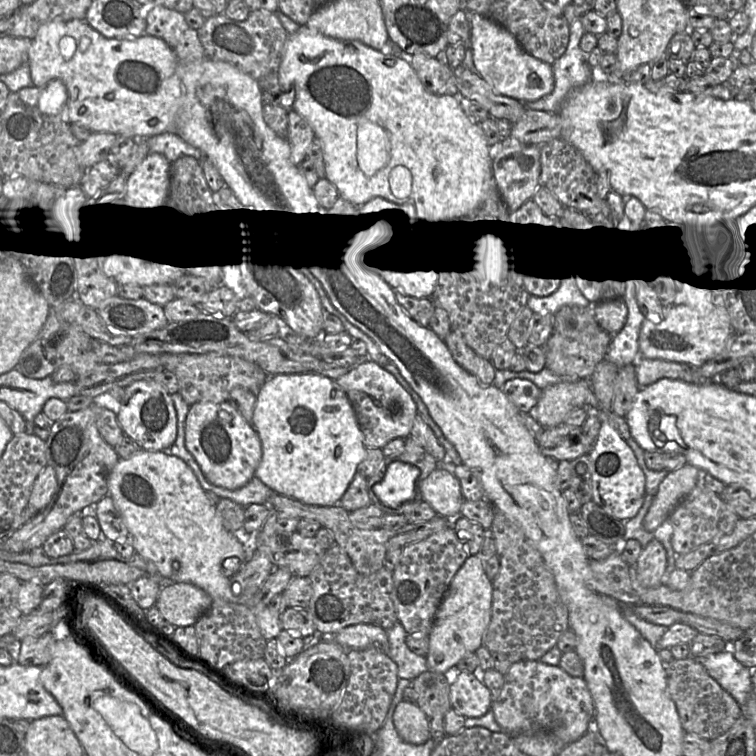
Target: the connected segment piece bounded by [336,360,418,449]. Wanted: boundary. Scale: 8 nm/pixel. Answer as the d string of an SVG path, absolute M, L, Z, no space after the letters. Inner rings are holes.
M364 361L337 378L336 382L352 404L365 447L382 449L395 438L410 436L413 421L418 414L416 404L393 374L378 363Z

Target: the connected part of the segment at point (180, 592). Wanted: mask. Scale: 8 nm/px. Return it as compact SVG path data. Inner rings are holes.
M174 582L161 588L155 606L165 621L176 627L184 627L194 625L212 602L212 597L200 587Z

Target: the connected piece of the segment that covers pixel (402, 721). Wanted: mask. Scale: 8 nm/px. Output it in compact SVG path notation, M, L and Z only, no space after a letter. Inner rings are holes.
M401 701L394 711L394 726L401 737L410 744L423 744L431 738L430 719L417 704Z

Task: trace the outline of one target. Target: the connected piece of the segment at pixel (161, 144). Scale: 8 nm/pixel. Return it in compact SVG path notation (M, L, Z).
M163 133L148 139L148 147L151 153L159 153L172 163L183 156L192 156L197 159L201 166L204 154L197 148L186 143L174 133Z

